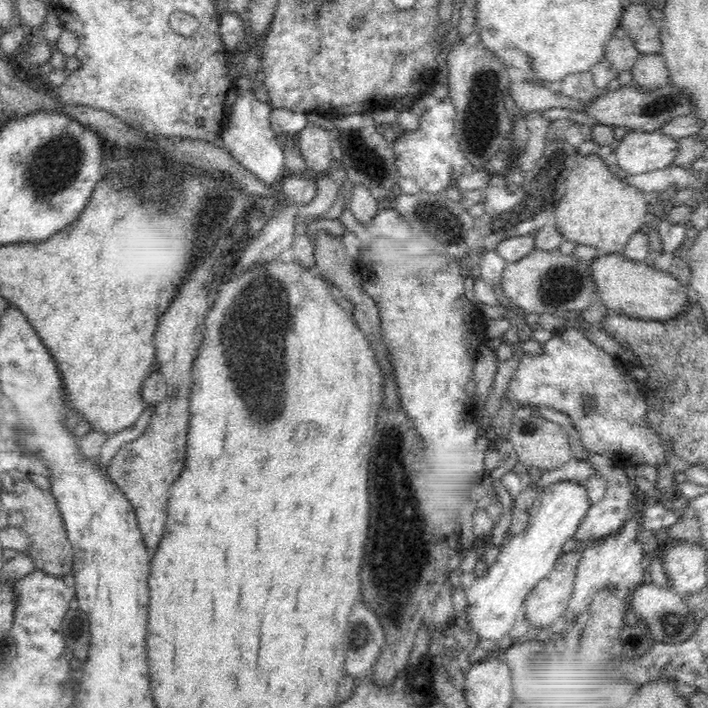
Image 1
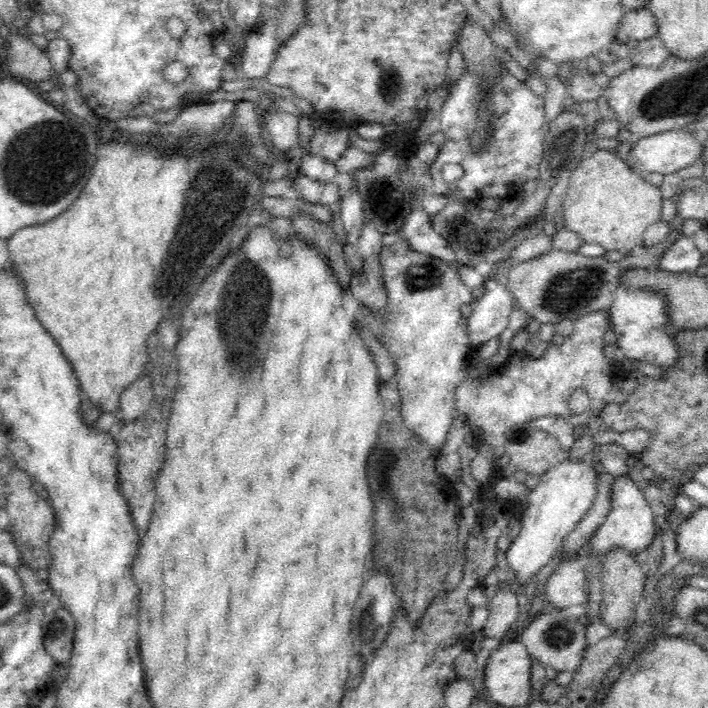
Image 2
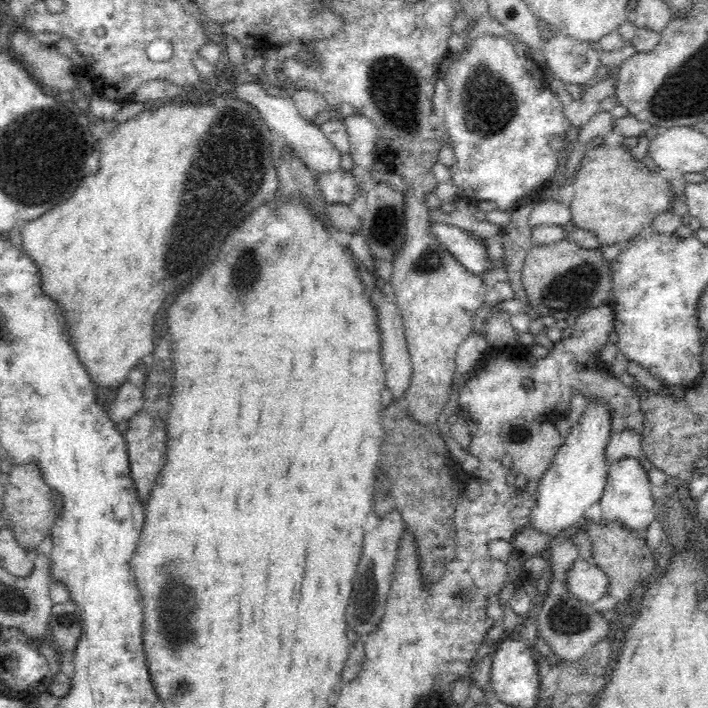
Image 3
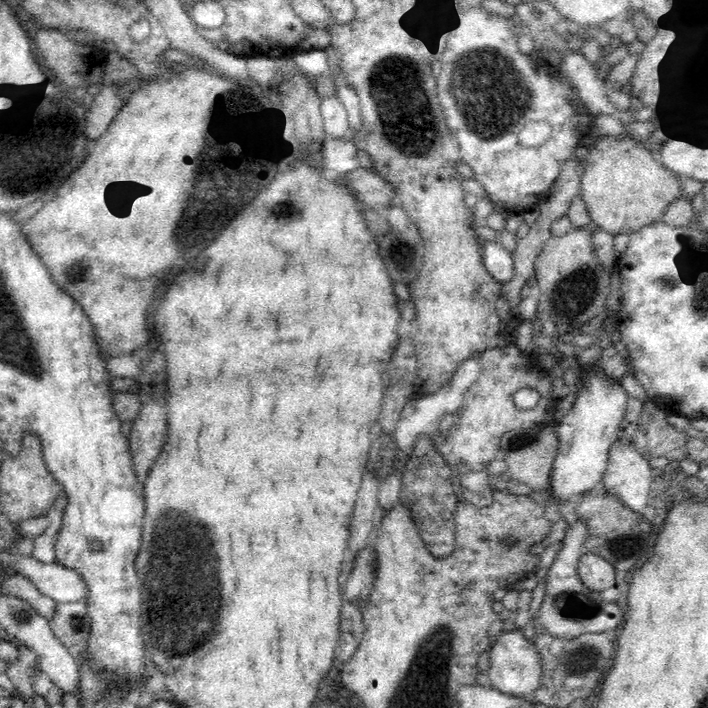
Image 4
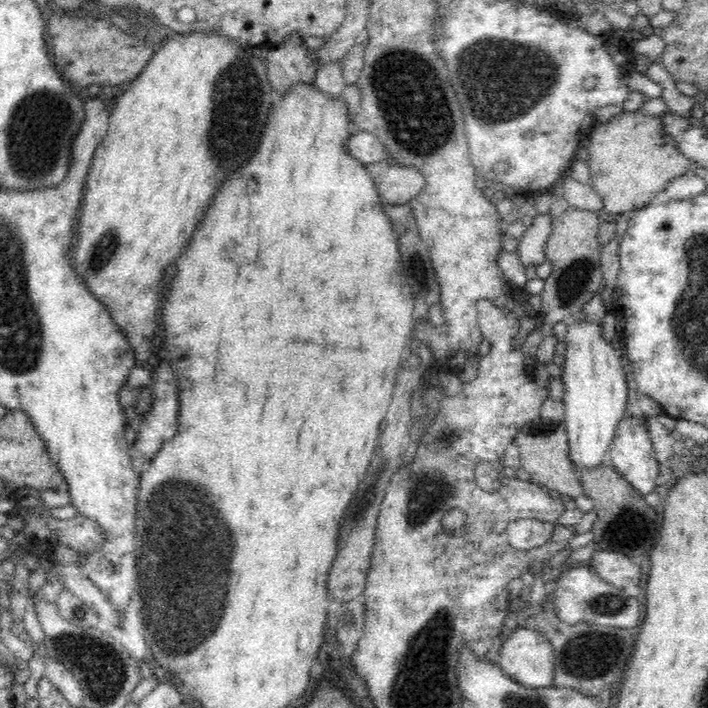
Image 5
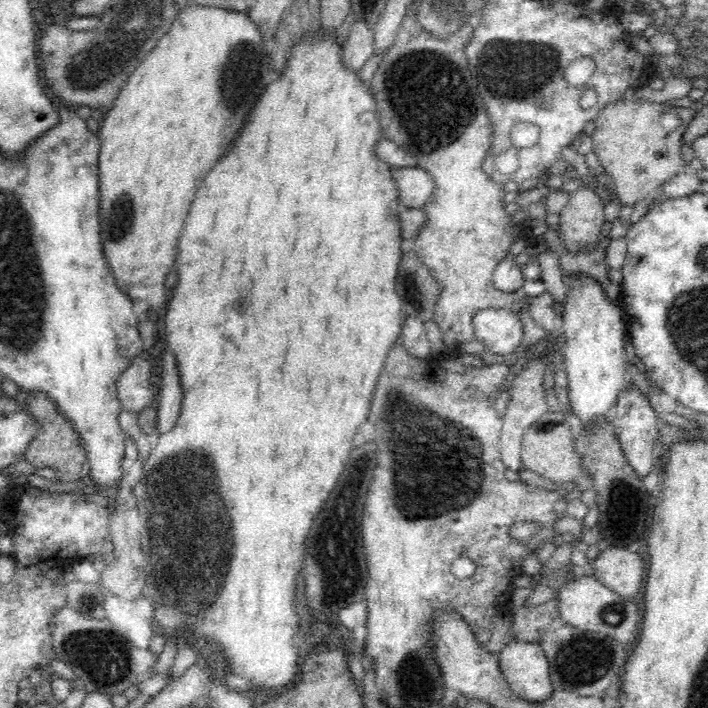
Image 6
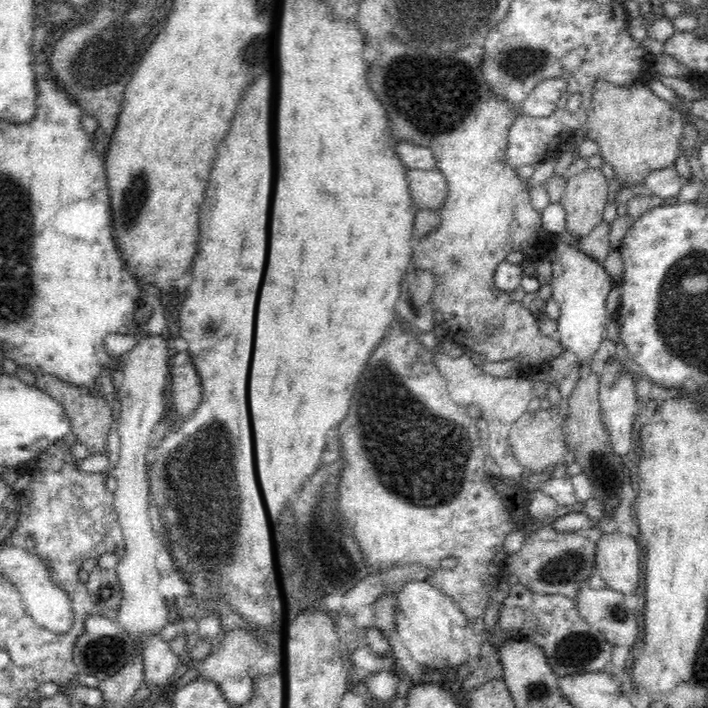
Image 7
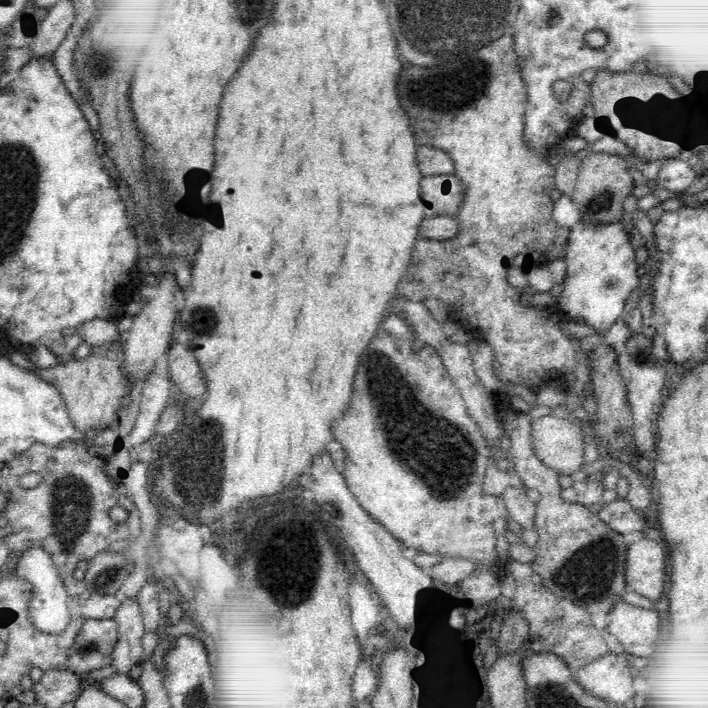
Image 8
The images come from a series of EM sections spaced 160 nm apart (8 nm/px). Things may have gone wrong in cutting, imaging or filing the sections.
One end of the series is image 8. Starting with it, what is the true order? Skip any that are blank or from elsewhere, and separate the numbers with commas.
8, 7, 6, 5, 4, 3, 2, 1

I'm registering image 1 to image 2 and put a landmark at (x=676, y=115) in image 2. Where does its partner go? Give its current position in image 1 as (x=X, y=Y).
(x=678, y=115)

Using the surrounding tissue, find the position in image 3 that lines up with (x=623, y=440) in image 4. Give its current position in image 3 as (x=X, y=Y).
(x=625, y=432)

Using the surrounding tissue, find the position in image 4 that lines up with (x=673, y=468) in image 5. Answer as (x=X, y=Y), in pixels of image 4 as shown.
(x=669, y=466)

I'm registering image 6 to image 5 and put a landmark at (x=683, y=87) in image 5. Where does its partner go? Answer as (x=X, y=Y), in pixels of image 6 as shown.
(x=675, y=89)

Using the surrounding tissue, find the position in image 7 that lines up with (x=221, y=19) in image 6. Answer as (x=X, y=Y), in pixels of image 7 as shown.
(x=229, y=13)

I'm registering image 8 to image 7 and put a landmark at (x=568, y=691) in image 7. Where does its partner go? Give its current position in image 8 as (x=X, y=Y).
(x=575, y=695)

